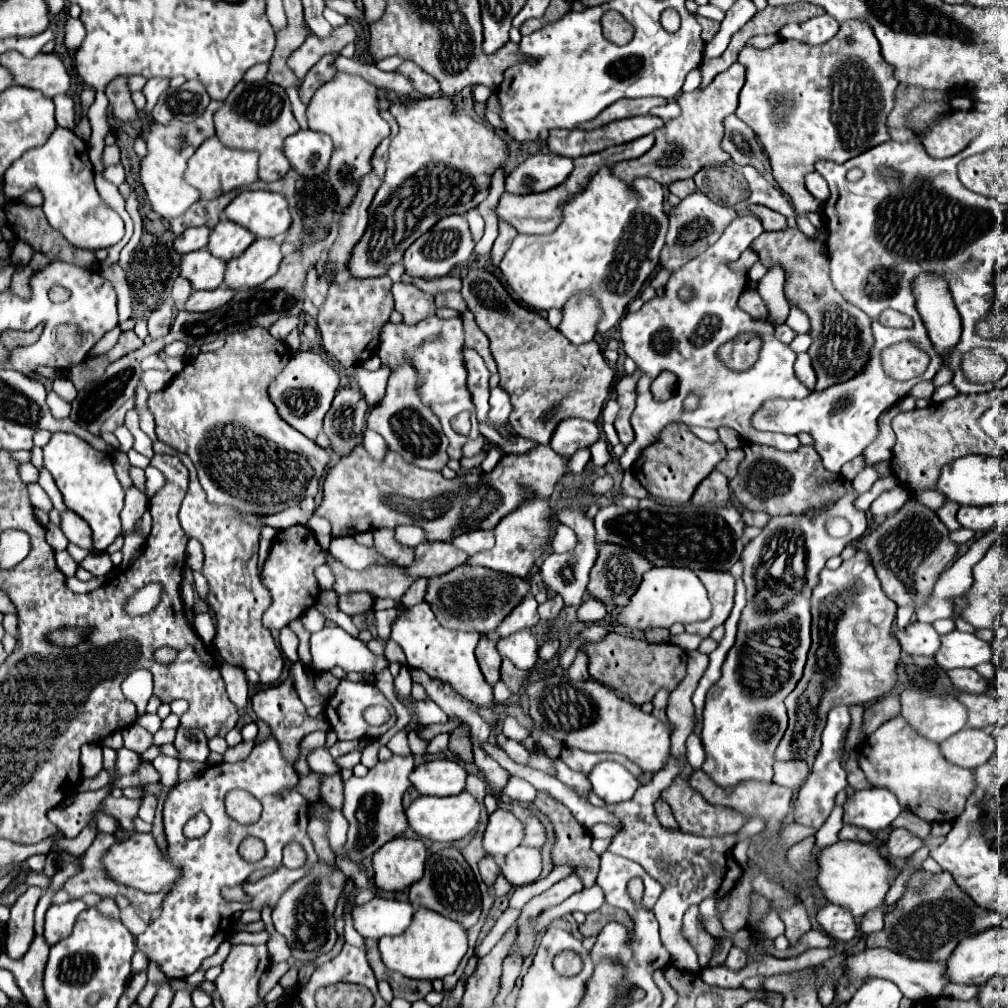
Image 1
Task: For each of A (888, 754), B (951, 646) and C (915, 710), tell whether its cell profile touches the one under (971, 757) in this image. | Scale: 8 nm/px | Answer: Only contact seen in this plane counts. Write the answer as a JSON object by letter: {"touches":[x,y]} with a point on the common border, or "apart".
{"A":{"touches":[950,761]},"B":"apart","C":{"touches":[953,734]}}

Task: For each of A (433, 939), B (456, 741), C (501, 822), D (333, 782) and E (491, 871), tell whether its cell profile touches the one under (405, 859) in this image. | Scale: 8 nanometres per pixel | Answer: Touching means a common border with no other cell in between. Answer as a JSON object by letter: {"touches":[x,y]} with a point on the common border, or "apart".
{"A":"apart","B":"apart","C":"apart","D":"apart","E":"apart"}

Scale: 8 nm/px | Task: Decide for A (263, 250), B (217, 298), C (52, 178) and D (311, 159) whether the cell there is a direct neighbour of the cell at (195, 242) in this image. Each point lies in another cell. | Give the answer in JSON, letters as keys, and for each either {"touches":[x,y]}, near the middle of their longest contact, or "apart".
{"A":"apart","B":"apart","C":"apart","D":"apart"}

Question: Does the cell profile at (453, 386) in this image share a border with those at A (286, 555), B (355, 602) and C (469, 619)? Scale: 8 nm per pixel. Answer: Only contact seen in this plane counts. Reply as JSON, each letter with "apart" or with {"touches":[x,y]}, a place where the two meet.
{"A":"apart","B":"apart","C":"apart"}

